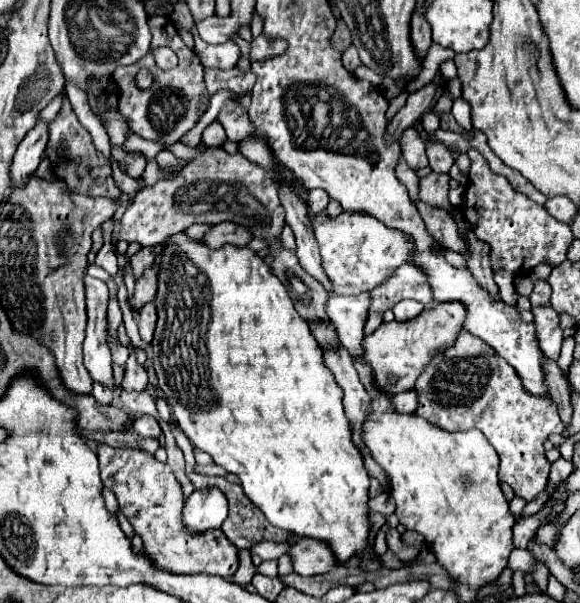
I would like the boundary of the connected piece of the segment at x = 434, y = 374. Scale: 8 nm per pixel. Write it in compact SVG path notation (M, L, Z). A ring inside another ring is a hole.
M462 329L454 347L438 353L422 371L416 391L420 403L416 415L446 431L480 429L486 435L500 457L498 479L508 483L516 497L532 501L546 489L552 463L546 459L544 441L548 435L564 431L558 407L552 397L528 395L518 373L480 337Z

